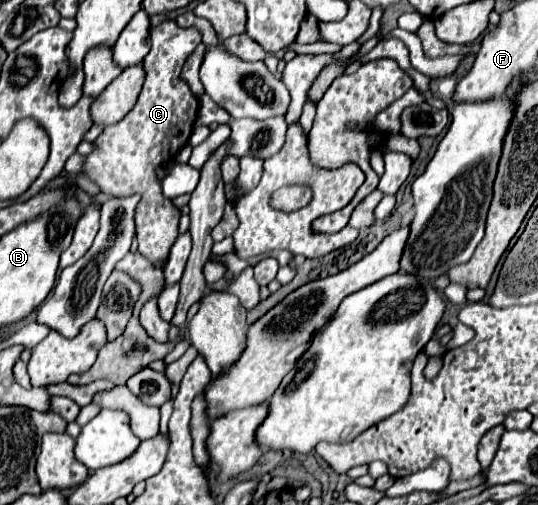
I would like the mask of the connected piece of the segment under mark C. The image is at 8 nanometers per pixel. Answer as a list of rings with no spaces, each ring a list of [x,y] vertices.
[[[164,20],[150,30],[150,52],[144,58],[146,80],[136,106],[112,126],[106,126],[94,142],[94,150],[84,158],[82,176],[90,178],[108,196],[140,194],[136,206],[138,250],[148,262],[164,262],[178,236],[180,210],[162,194],[156,170],[178,156],[188,142],[198,118],[198,98],[182,78],[182,66],[202,42],[196,28],[180,28],[174,20]]]

